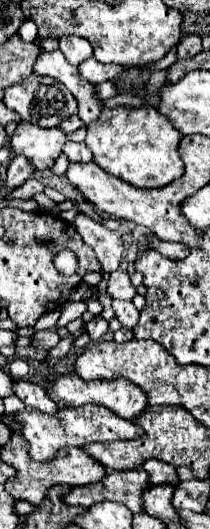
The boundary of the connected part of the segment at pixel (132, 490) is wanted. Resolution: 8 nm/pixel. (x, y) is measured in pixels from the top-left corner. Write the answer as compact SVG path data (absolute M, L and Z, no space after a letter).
M144 469L110 471L106 479L100 479L98 483L74 487L66 495L66 503L88 509L102 501L116 501L126 505L132 513L142 513L144 511L142 493L148 487L150 487L150 479Z

